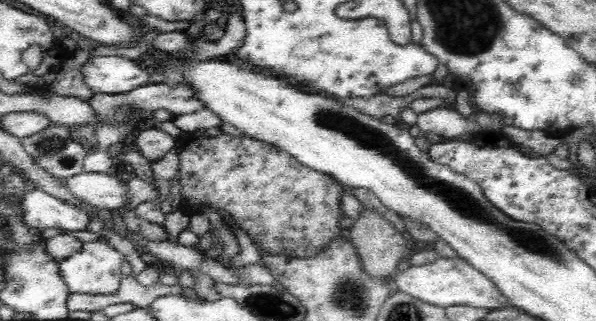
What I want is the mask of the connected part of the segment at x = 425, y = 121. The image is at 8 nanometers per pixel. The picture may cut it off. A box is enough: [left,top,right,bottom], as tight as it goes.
[416,108,477,137]

